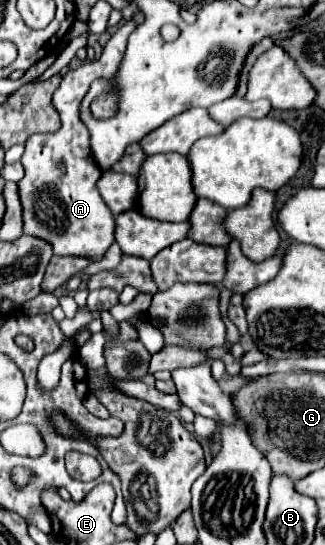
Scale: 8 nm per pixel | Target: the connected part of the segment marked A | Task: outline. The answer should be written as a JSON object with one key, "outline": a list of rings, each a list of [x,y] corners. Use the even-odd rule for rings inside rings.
{"outline":[[[133,19],[125,21],[125,25],[111,35],[103,49],[103,55],[97,61],[81,65],[73,69],[73,75],[63,77],[61,87],[53,95],[53,105],[61,115],[61,129],[49,135],[31,135],[25,143],[25,153],[21,157],[25,177],[19,181],[25,223],[23,233],[41,237],[47,243],[51,243],[55,255],[79,255],[99,261],[103,253],[109,249],[109,245],[115,241],[113,213],[109,211],[109,207],[97,191],[101,169],[91,155],[89,131],[85,123],[81,123],[79,105],[95,79],[111,79],[115,75],[127,47],[127,37],[135,31],[135,27],[137,23]],[[61,165],[65,165],[65,169],[61,169]],[[31,187],[49,187],[51,191],[31,191]]]}

